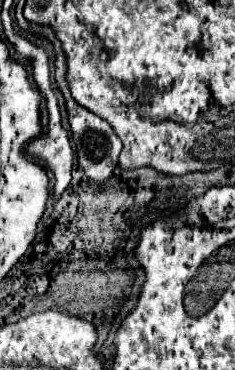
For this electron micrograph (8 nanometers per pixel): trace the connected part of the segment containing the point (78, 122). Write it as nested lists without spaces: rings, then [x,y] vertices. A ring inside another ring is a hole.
[[[51,30],[51,42],[55,46],[55,52],[57,52],[57,72],[55,72],[55,78],[57,78],[57,86],[59,90],[63,92],[65,96],[65,104],[67,104],[67,114],[69,114],[69,124],[71,124],[71,132],[73,132],[73,142],[75,142],[75,152],[77,152],[77,160],[79,160],[79,168],[83,168],[85,176],[97,184],[103,184],[115,170],[117,166],[117,158],[119,158],[119,152],[121,152],[121,140],[115,136],[115,130],[111,128],[111,124],[103,118],[99,118],[97,114],[89,112],[87,108],[79,106],[71,92],[69,92],[69,82],[65,78],[67,74],[67,66],[65,66],[65,52],[61,48],[61,42],[57,40],[55,32]]]

